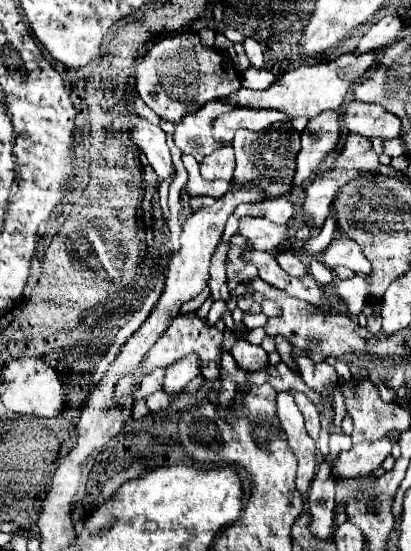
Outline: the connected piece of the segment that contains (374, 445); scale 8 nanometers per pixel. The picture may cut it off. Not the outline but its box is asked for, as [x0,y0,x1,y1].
[333,439,393,479]

